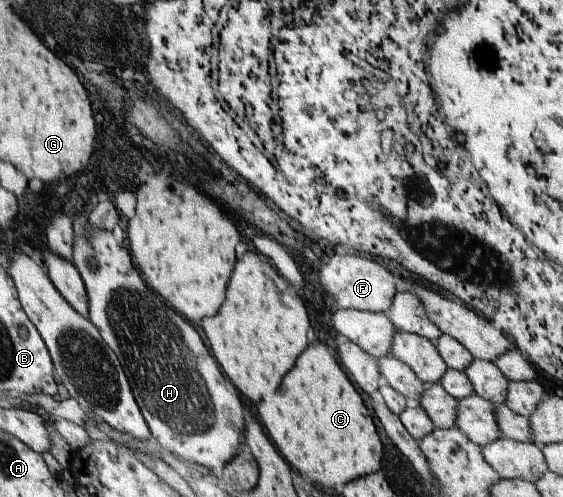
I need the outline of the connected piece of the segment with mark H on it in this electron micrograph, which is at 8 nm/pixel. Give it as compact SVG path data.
M81 214L73 216L72 222L75 228L73 264L79 270L89 296L88 320L99 330L103 341L117 356L151 435L162 448L171 451L179 460L208 471L214 479L220 478L227 462L231 462L237 456L237 449L245 440L244 430L248 414L241 404L240 394L237 394L232 383L229 384L229 380L223 376L219 364L213 358L211 358L211 386L207 386L209 380L201 378L197 358L187 348L181 330L175 322L175 312L167 308L167 304L155 290L146 286L140 273L133 266L126 243L121 245L115 240L112 232L91 226L89 220Z

